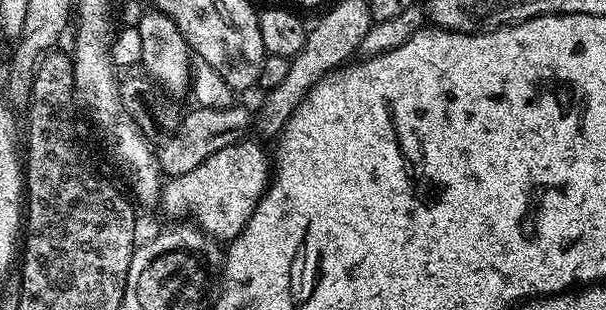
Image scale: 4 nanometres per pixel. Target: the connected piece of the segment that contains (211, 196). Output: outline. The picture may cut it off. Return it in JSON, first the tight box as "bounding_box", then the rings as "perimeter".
{"bounding_box":[161,138,273,242],"perimeter":[[[244,138],[237,144],[225,146],[225,150],[217,150],[217,154],[209,154],[201,166],[189,170],[189,174],[172,176],[163,185],[161,193],[161,208],[164,208],[171,218],[181,218],[185,212],[189,212],[198,227],[202,228],[212,240],[216,242],[230,242],[245,230],[253,210],[257,210],[259,200],[267,191],[269,183],[269,173],[272,171],[273,164],[267,161],[267,152],[259,144],[254,144],[250,138]]]}

